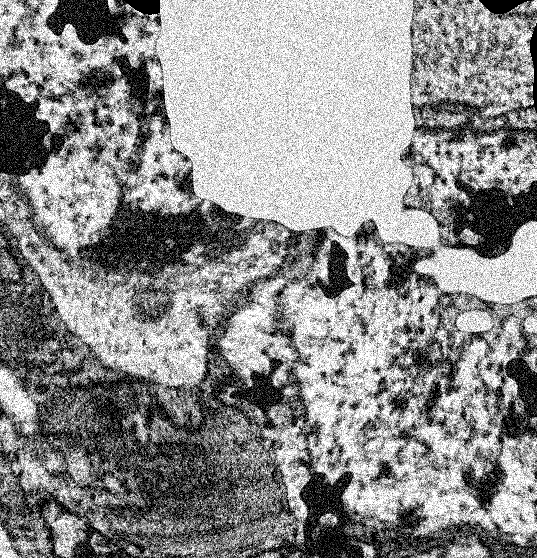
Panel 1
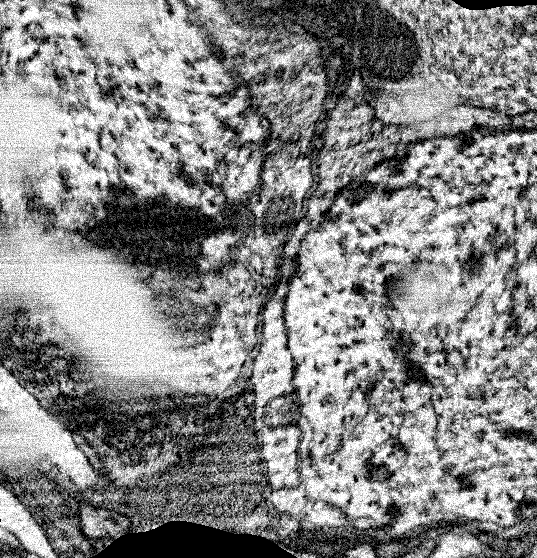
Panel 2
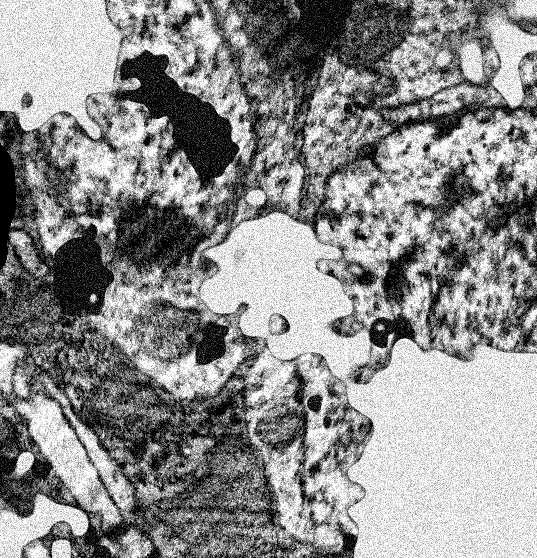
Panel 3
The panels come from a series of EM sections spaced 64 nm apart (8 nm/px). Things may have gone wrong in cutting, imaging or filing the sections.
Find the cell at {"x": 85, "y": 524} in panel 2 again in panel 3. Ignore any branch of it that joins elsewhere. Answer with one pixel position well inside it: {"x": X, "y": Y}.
{"x": 131, "y": 548}

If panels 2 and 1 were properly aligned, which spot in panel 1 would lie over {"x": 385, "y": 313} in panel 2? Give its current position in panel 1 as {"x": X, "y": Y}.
{"x": 394, "y": 305}

